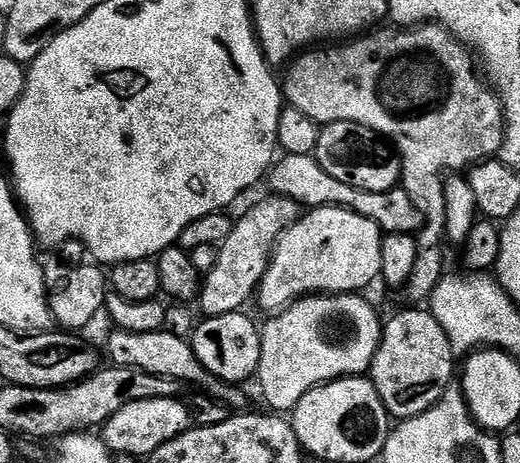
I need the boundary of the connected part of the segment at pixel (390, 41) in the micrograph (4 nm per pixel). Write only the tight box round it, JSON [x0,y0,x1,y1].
[281,21,503,305]

